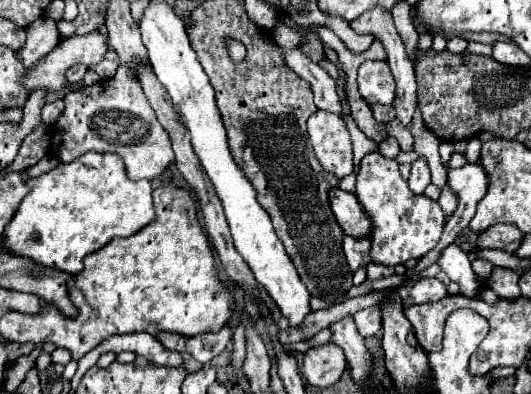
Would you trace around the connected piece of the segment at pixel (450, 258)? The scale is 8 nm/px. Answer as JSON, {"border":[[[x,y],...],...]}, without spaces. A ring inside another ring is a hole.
{"border":[[[449,244],[447,248],[443,248],[437,258],[437,264],[453,282],[459,284],[463,296],[475,298],[477,290],[485,284],[485,282],[477,280],[473,268],[471,268],[471,262],[467,258],[467,252],[463,252],[457,244]]]}

